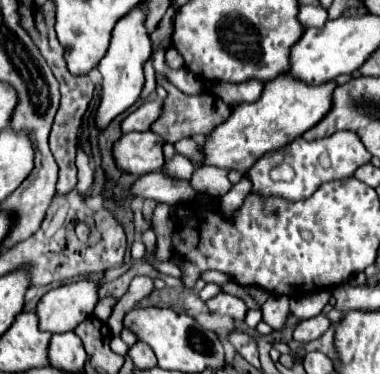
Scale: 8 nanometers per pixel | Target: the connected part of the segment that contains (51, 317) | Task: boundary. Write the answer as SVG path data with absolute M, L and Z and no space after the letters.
M80 280L48 290L36 306L40 320L38 328L52 334L70 332L92 314L96 302L98 284L92 280Z

